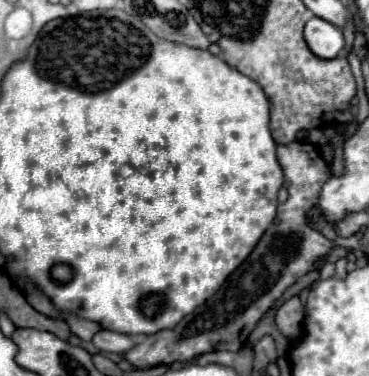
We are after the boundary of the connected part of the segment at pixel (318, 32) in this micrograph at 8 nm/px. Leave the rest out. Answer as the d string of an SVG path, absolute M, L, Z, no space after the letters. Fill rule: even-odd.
M312 17L306 23L304 39L310 51L320 59L336 59L344 49L342 31L320 17Z

